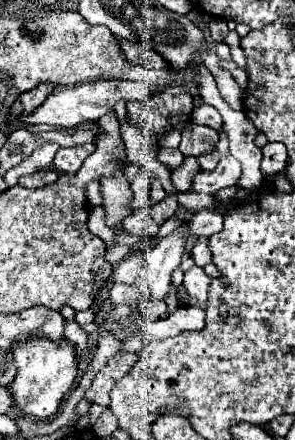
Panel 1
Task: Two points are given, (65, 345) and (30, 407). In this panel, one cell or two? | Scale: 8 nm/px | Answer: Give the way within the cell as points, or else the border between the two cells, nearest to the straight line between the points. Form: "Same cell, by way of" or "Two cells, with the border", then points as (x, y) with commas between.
Same cell, by way of (53, 377), (37, 407)

